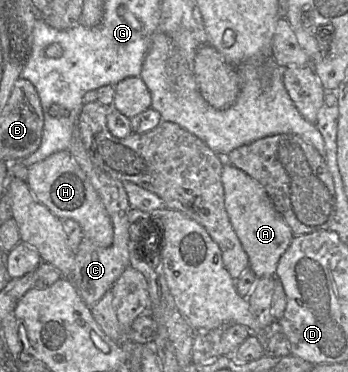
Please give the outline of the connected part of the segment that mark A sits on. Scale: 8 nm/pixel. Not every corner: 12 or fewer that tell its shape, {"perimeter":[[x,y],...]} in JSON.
{"perimeter":[[231,164],[225,209],[257,278],[294,234],[259,182]]}

